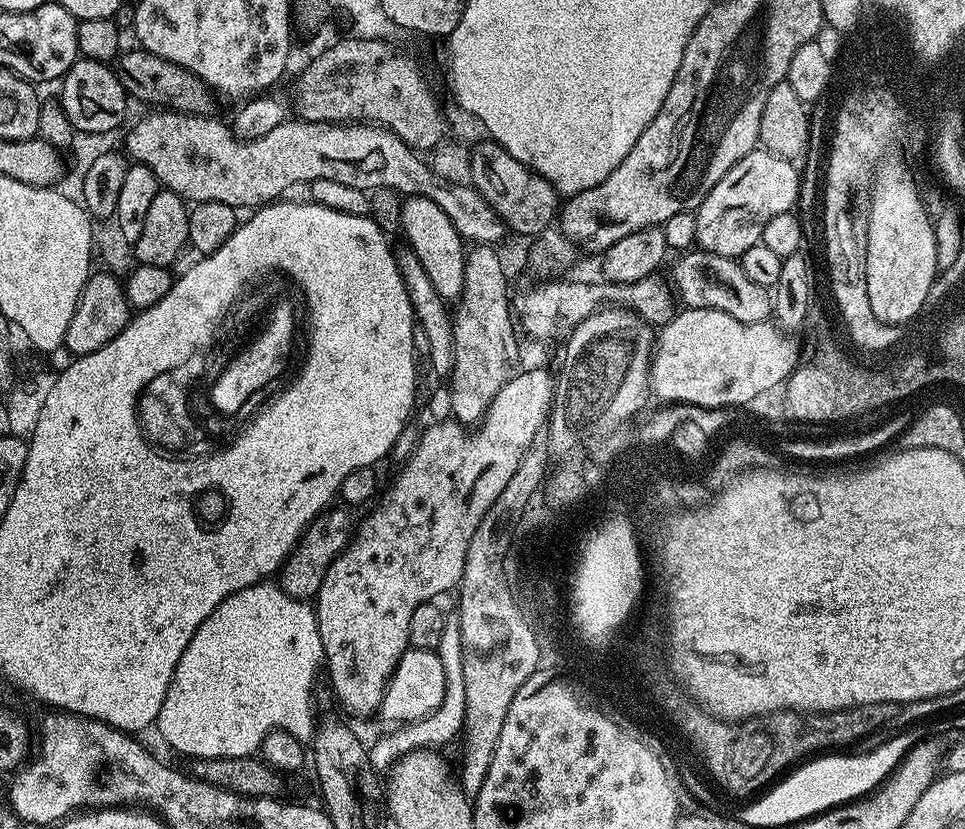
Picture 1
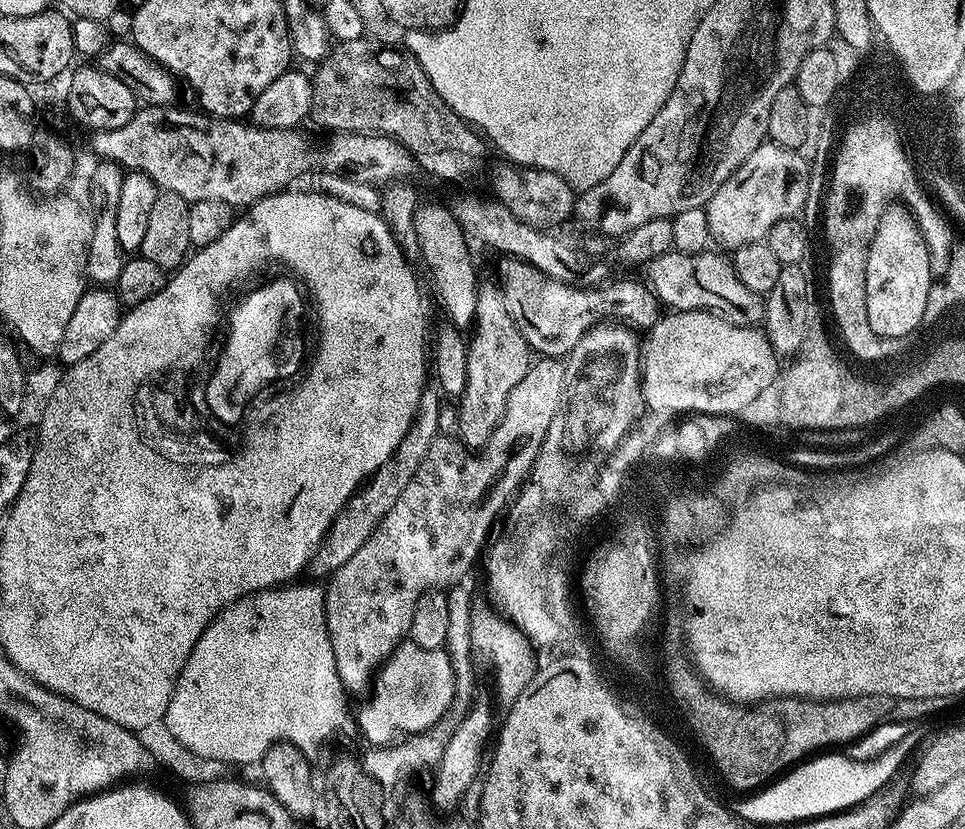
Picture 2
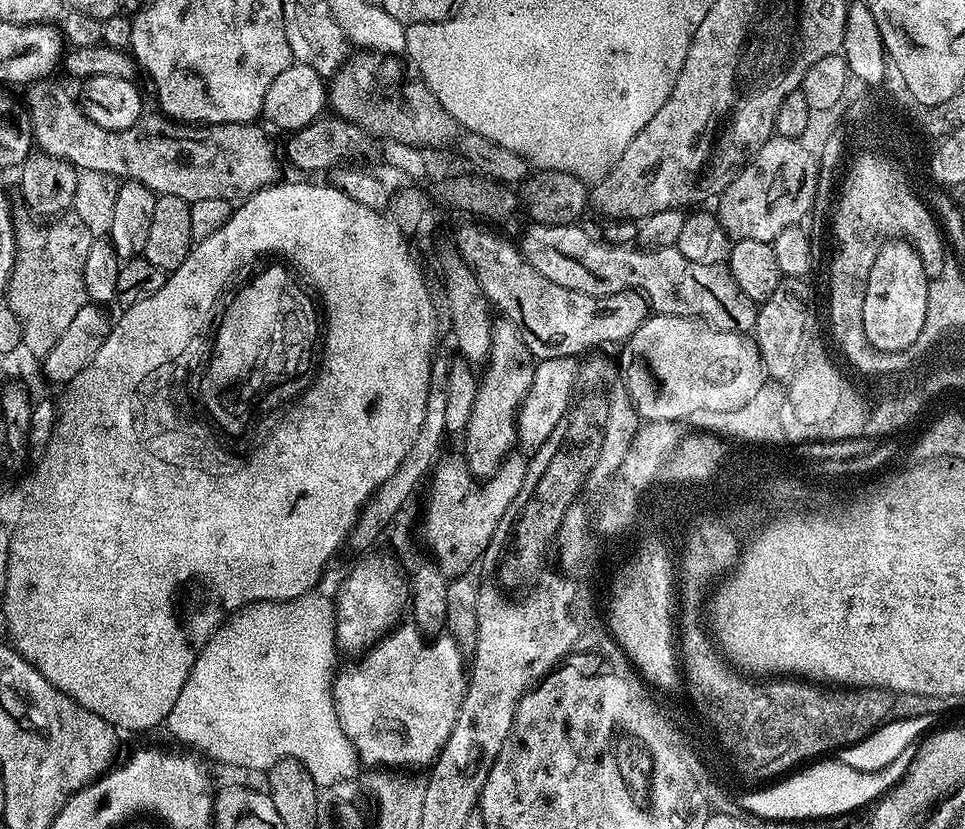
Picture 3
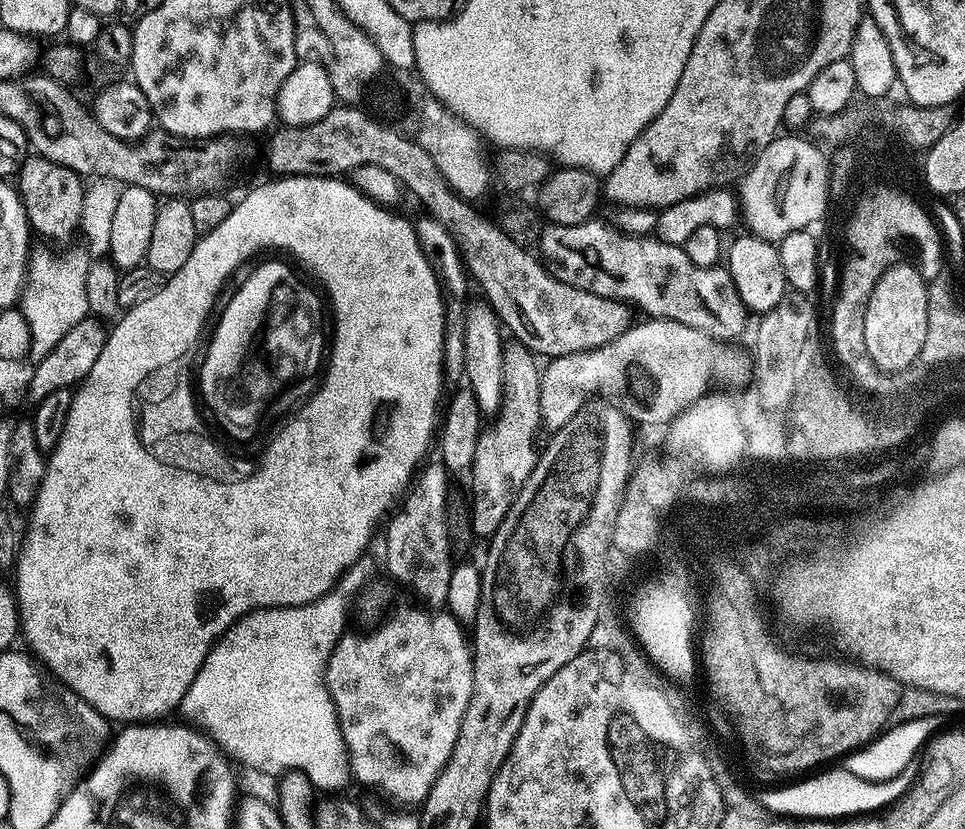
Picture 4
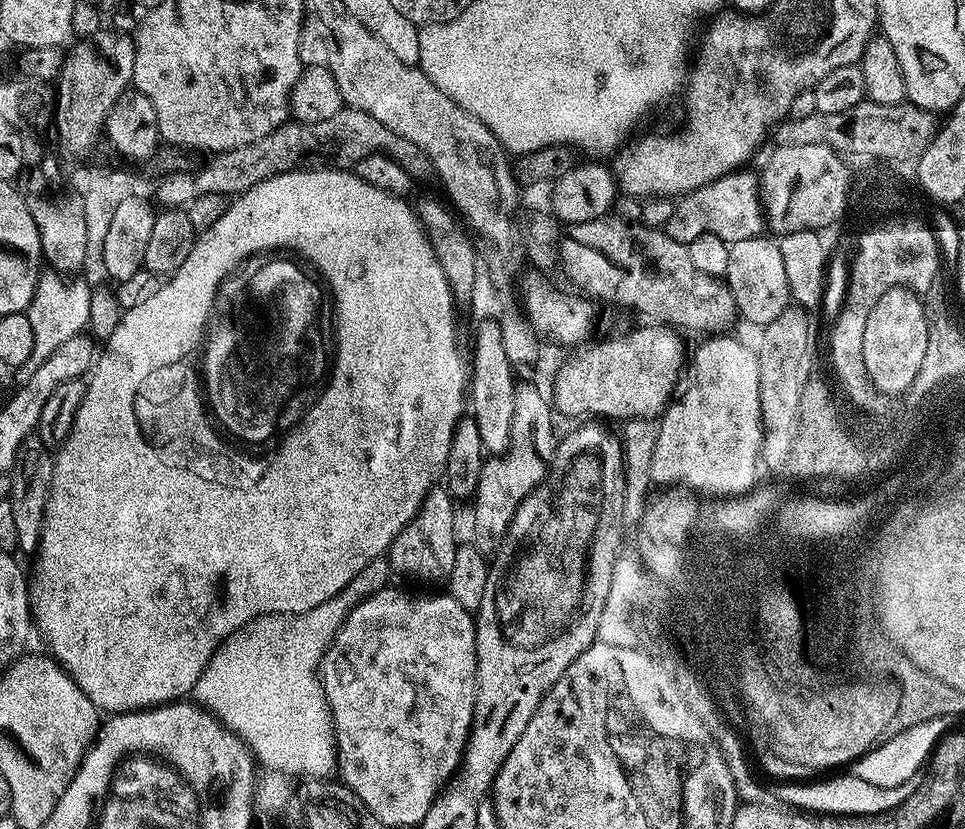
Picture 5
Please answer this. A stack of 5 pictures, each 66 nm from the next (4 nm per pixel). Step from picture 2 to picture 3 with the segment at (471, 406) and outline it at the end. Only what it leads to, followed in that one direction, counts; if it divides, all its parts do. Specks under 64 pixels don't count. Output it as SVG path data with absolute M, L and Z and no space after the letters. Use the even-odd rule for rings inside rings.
M497 319L492 325L492 353L486 364L486 382L481 383L464 432L464 452L468 455L466 467L473 477L495 477L501 471L500 463L518 444L518 417L538 363L524 341L524 333L515 323Z

